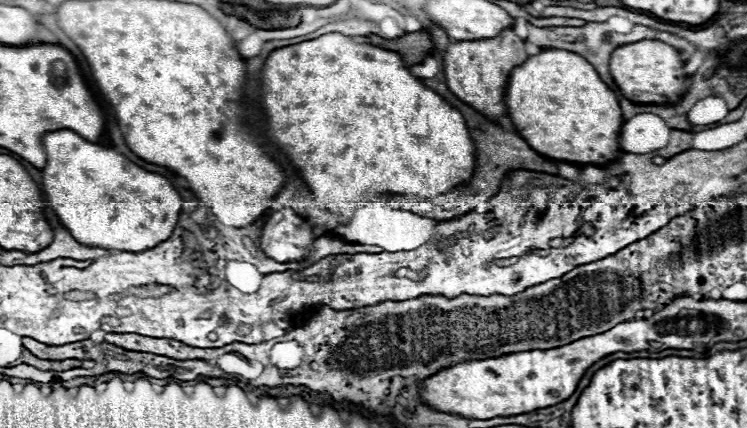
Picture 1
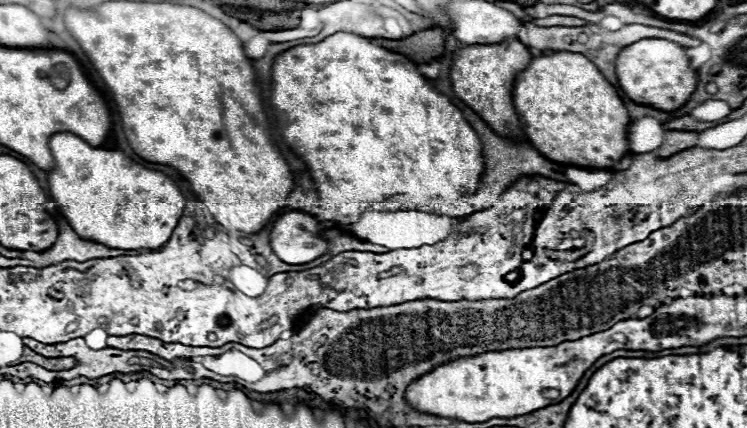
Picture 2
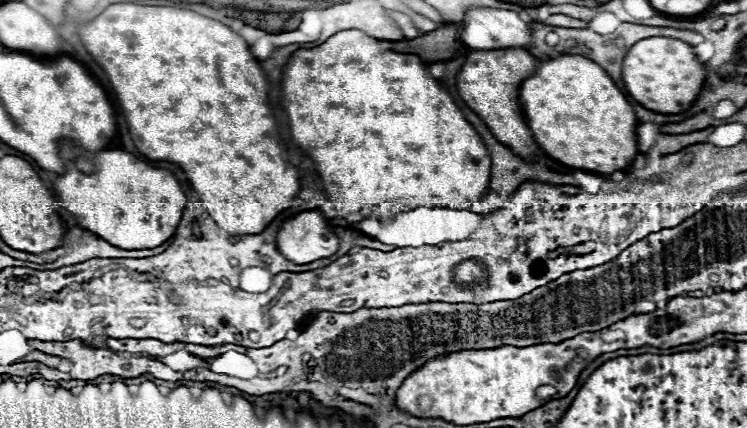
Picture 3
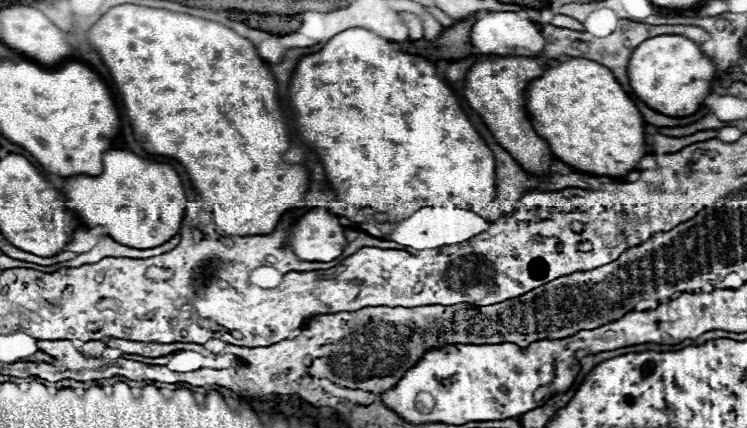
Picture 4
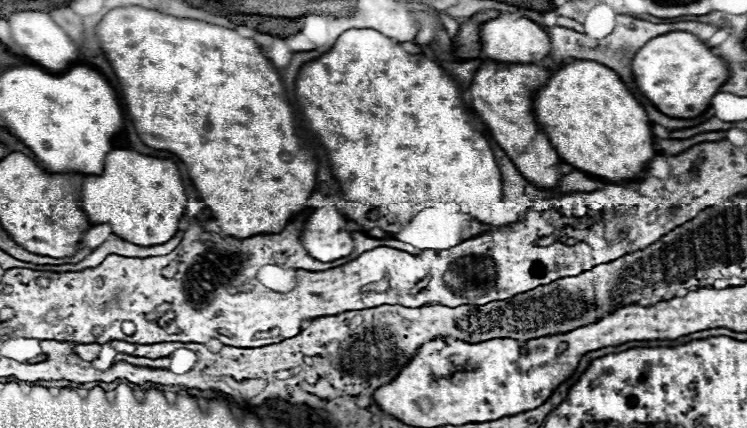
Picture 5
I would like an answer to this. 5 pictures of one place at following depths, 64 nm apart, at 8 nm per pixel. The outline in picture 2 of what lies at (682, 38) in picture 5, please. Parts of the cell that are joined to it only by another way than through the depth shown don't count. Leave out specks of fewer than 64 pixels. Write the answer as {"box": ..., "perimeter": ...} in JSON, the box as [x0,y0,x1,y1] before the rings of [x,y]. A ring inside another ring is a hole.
{"box":[616,38,698,112],"perimeter":[[[644,38],[624,48],[616,60],[616,74],[628,98],[662,112],[682,108],[698,84],[698,70],[690,68],[686,48],[664,38]]]}

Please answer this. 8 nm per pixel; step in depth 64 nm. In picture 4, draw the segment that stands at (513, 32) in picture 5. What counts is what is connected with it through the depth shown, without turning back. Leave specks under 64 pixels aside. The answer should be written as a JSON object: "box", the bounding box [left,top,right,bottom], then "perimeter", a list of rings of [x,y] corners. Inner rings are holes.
{"box":[472,12,546,58],"perimeter":[[[492,12],[488,16],[476,18],[472,32],[472,44],[480,54],[496,54],[496,56],[524,56],[524,58],[538,58],[546,46],[540,28],[524,18],[518,18],[516,12]]]}

